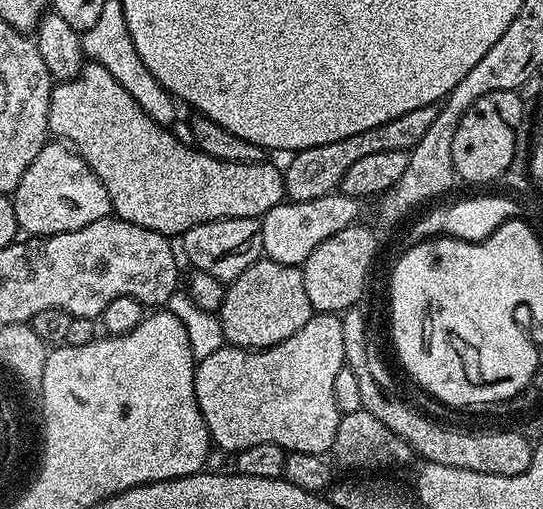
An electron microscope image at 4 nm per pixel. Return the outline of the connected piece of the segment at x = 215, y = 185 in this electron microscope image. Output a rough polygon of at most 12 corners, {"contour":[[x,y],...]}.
{"contour":[[101,63],[53,86],[48,129],[119,218],[169,237],[260,219],[271,161],[218,161]]}

